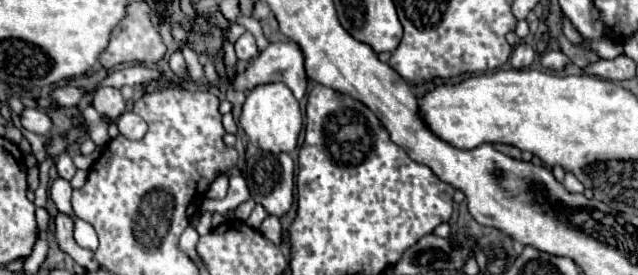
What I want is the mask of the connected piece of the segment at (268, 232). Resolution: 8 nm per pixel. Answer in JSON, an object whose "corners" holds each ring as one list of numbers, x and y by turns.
{"corners":[[267,216,267,218,263,220,263,224,261,224,259,230,261,230,261,234,263,234,269,242,273,242,275,246,281,246,281,242,283,242,283,228,281,228,279,218]]}

